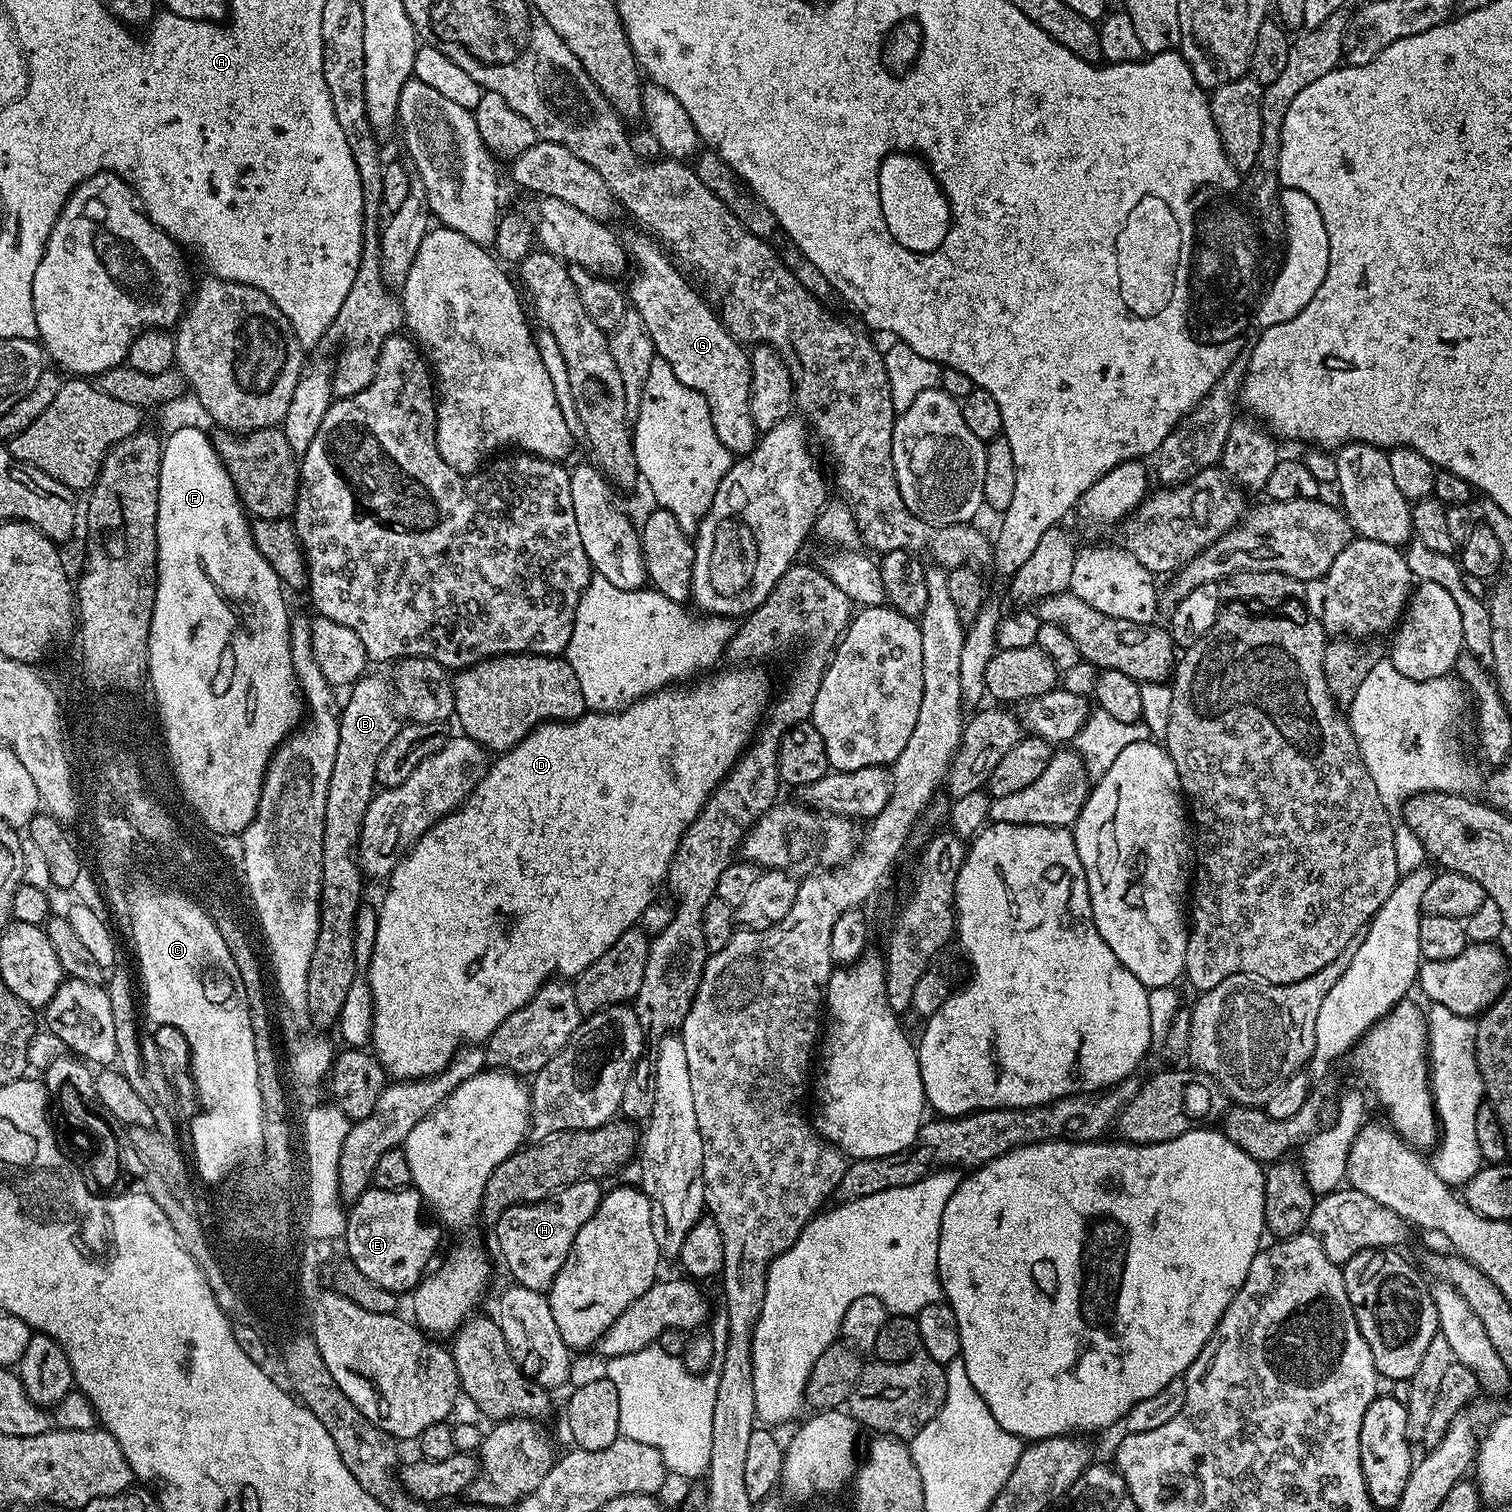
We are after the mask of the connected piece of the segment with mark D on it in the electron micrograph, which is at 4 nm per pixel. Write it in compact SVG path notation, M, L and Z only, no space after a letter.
M728 666L725 672L716 672L713 676L701 675L697 684L693 682L685 683L683 686L669 686L661 688L658 692L649 692L648 695L640 697L634 704L628 705L627 708L621 708L619 712L594 712L585 711L583 716L579 716L577 720L553 720L551 722L541 722L531 732L526 734L526 738L519 740L509 752L501 752L489 763L488 771L484 777L478 782L478 786L468 795L467 800L452 812L449 816L444 816L430 830L426 830L426 834L422 834L422 838L416 841L411 848L408 849L407 856L404 856L398 862L398 866L392 871L392 875L387 877L388 893L384 896L384 901L380 904L380 912L375 913L378 922L378 934L372 940L372 952L367 957L368 969L366 975L368 977L370 994L373 996L373 1026L370 1041L371 1051L377 1060L383 1066L385 1073L393 1081L397 1080L421 1080L424 1076L435 1076L436 1073L444 1071L451 1060L456 1058L457 1052L462 1046L480 1046L487 1041L490 1034L494 1034L494 1030L498 1026L502 1026L502 1022L506 1018L510 1018L510 1014L514 1014L514 1010L518 1010L522 1006L526 1006L526 1002L530 1002L530 998L540 989L543 984L549 980L556 978L575 978L588 969L594 962L598 962L598 958L602 958L602 954L606 954L606 950L610 950L610 946L614 946L614 942L618 942L618 938L622 938L622 934L626 934L631 928L637 927L640 922L646 906L658 896L662 885L665 883L668 868L672 864L672 859L676 853L678 842L682 838L682 834L690 826L690 822L694 822L694 818L698 818L698 814L702 810L702 806L706 806L706 802L710 798L710 794L720 783L726 778L726 774L736 765L736 759L748 749L748 745L752 743L761 723L762 717L765 715L766 709L769 707L770 701L774 696L774 688L772 692L772 684L768 681L768 676L763 672L760 666Z

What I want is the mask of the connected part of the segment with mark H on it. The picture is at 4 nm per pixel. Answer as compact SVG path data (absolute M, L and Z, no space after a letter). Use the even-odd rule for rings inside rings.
M579 1180L558 1188L545 1200L510 1206L494 1221L500 1256L515 1283L547 1293L558 1270L562 1270L562 1262L566 1262L570 1254L570 1246L574 1246L574 1238L578 1238L578 1230L582 1230L594 1210L598 1210L602 1195L600 1186L595 1180Z

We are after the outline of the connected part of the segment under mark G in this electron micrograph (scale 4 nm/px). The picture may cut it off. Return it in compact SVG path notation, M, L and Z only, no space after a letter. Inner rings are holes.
M640 232L626 240L631 259L640 263L640 273L626 285L627 299L642 318L657 357L668 363L682 386L690 386L706 398L706 406L710 406L710 422L714 422L718 442L722 442L730 453L747 454L756 447L758 439L754 418L750 414L749 353L745 345L735 340L720 323L713 305L707 299L704 301L684 281L669 253L649 235Z

